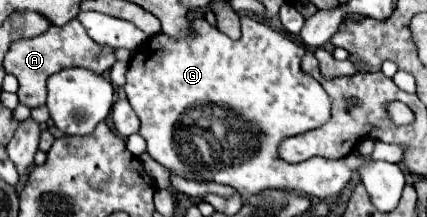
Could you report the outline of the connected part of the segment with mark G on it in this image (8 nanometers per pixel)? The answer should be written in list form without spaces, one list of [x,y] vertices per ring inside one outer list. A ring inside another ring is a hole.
[[[241,16],[239,40],[231,40],[215,26],[211,26],[205,18],[191,20],[187,34],[181,38],[157,34],[153,36],[153,44],[149,38],[133,52],[125,76],[127,78],[125,94],[141,120],[139,134],[147,142],[147,154],[153,160],[157,160],[161,166],[165,166],[169,172],[185,180],[229,184],[237,188],[241,194],[259,194],[263,190],[287,190],[311,198],[337,196],[349,184],[353,174],[357,174],[359,168],[365,164],[365,158],[350,154],[337,160],[313,157],[303,164],[287,164],[285,160],[279,158],[277,151],[284,139],[307,132],[309,128],[319,128],[331,118],[331,96],[311,74],[303,72],[301,68],[303,54],[305,54],[305,46],[295,44],[281,32],[271,30],[265,22],[259,22],[251,16]],[[209,102],[211,102],[211,116],[225,118],[225,124],[231,125],[235,131],[249,132],[249,136],[252,132],[259,136],[259,146],[253,154],[248,155],[247,158],[235,156],[230,162],[221,162],[211,156],[205,158],[203,154],[199,154],[197,144],[193,144],[191,140],[183,140],[183,130],[177,130],[179,116],[183,116],[187,108],[203,106]]]

